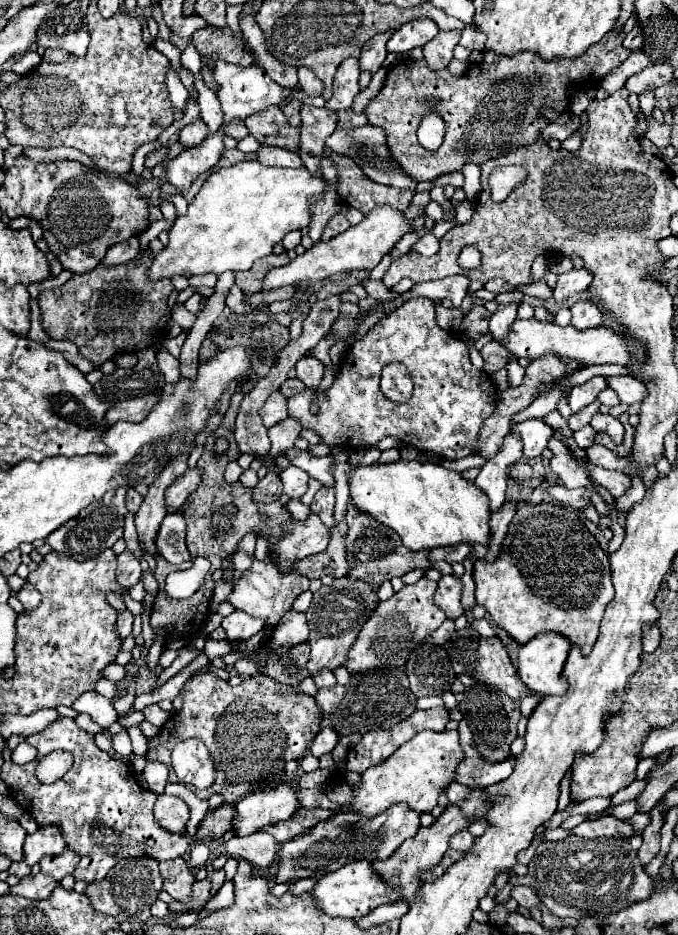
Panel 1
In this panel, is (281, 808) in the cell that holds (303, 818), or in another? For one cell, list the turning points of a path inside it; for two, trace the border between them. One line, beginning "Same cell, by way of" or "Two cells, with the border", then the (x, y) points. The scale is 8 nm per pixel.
Two cells, with the border (265, 830), (265, 828), (267, 828), (268, 825), (275, 825), (280, 823), (280, 821), (287, 821), (299, 808), (302, 807)

